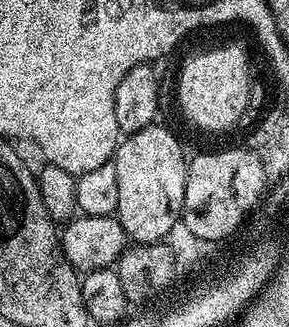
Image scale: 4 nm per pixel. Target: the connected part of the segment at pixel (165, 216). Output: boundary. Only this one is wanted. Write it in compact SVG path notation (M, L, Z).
M155 122L149 124L144 130L139 132L131 132L119 143L118 148L114 152L113 163L116 166L116 183L120 198L118 199L117 218L122 223L122 228L126 231L127 237L135 244L157 244L167 239L166 235L174 228L174 223L179 223L182 215L182 207L184 206L184 186L186 185L186 165L188 163L187 153L182 153L182 144L169 132L166 128L161 128L161 123Z

